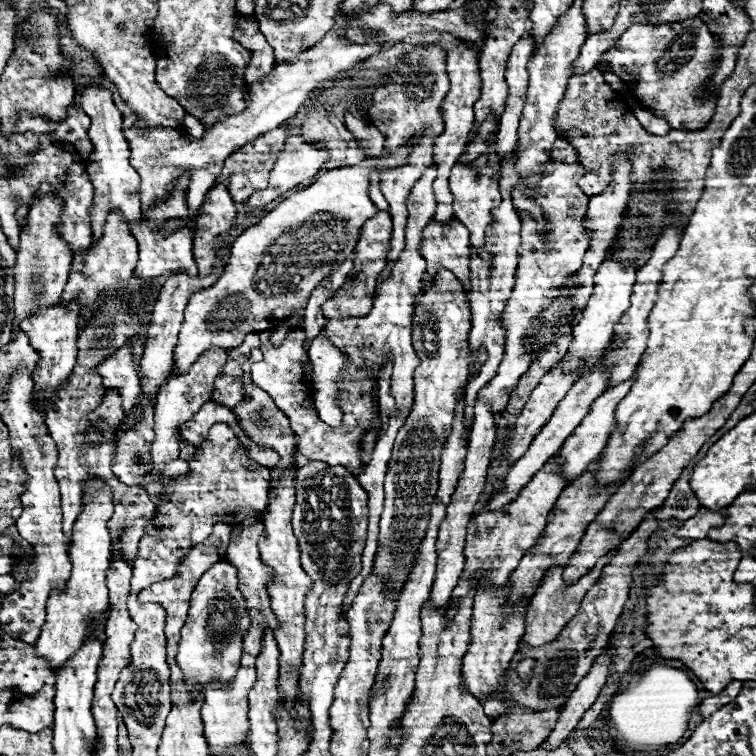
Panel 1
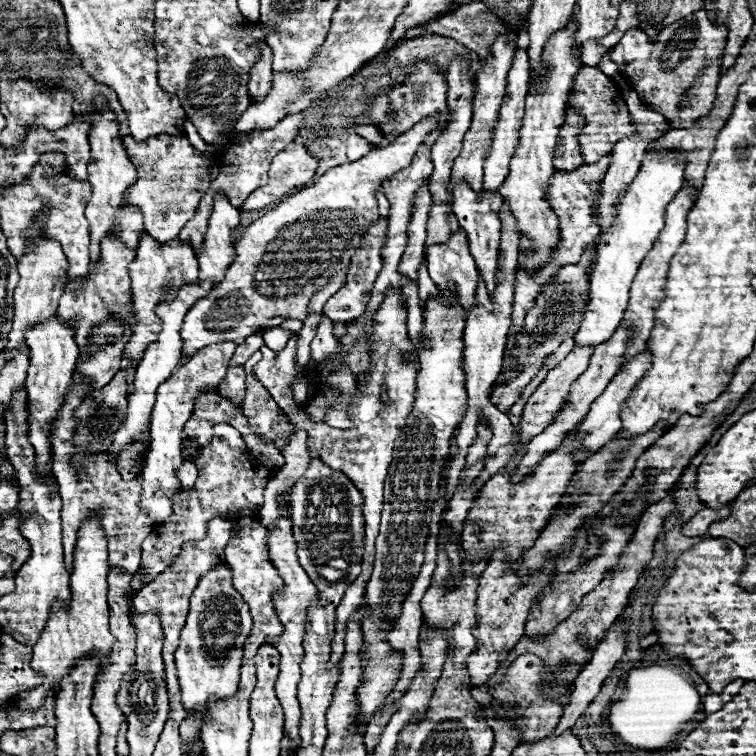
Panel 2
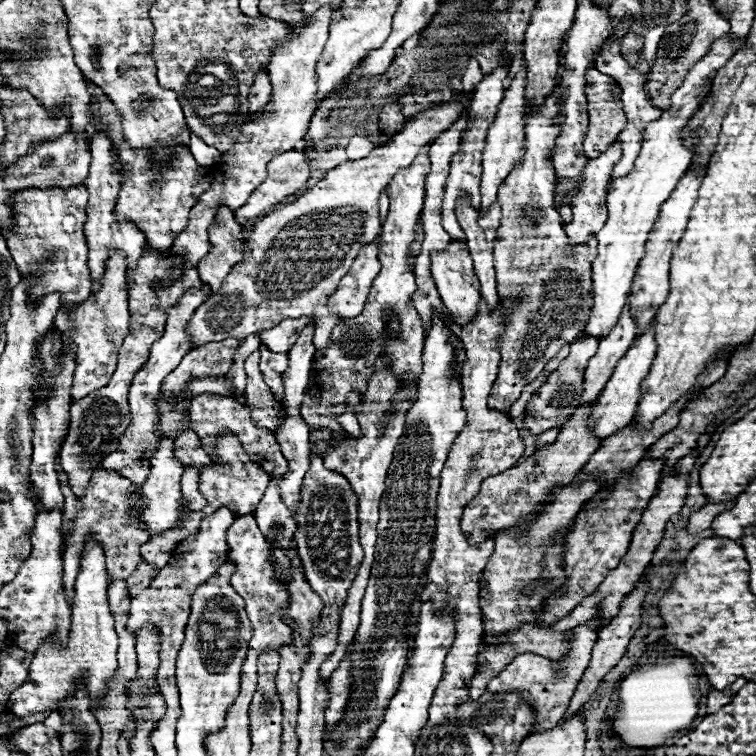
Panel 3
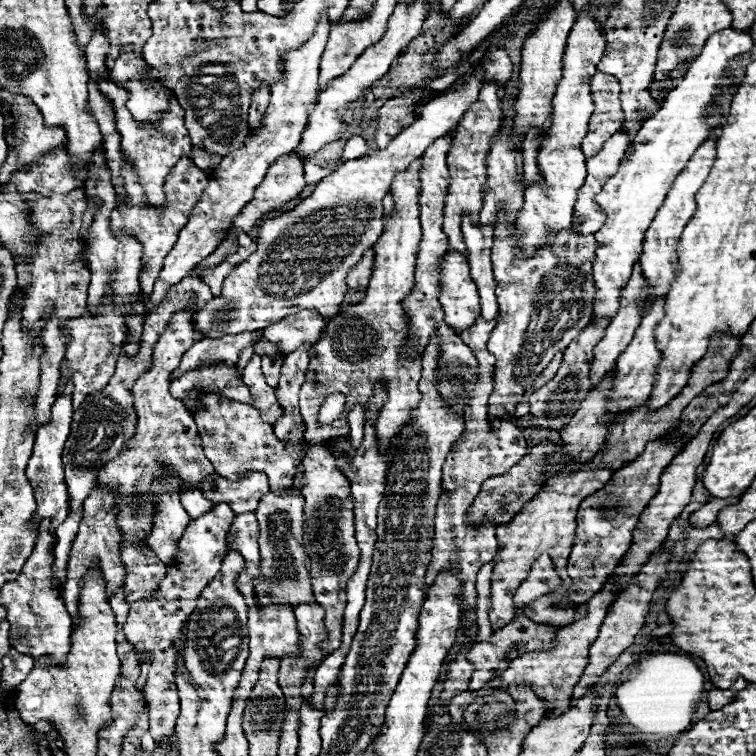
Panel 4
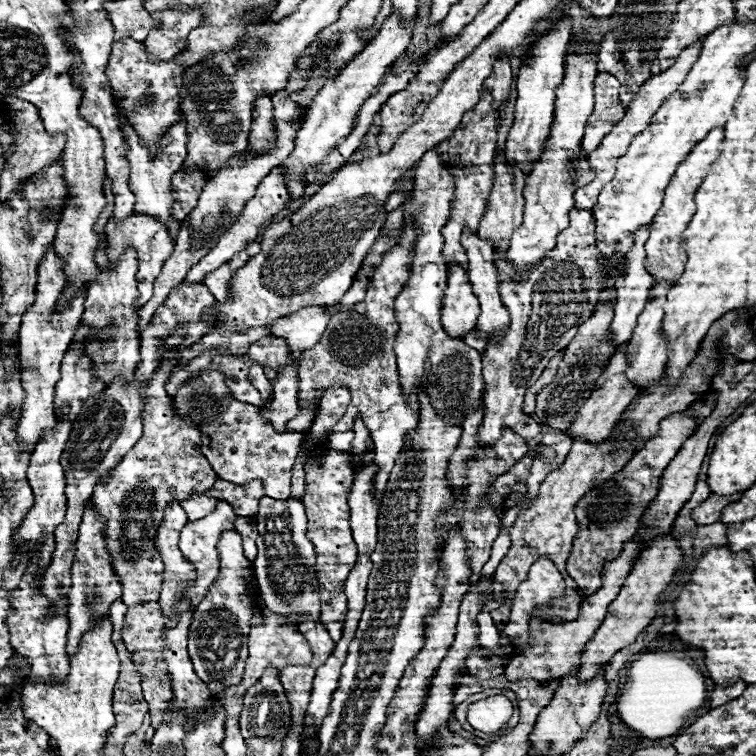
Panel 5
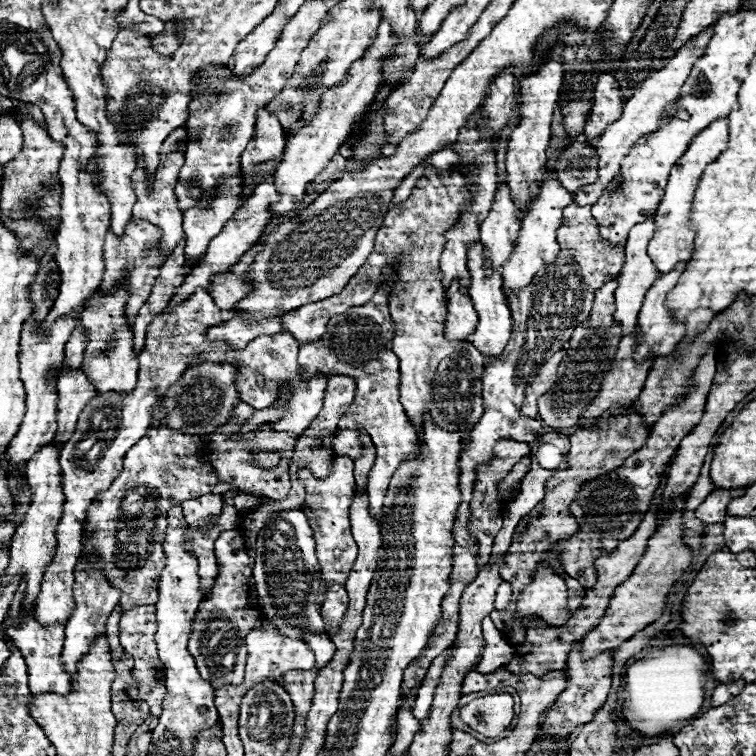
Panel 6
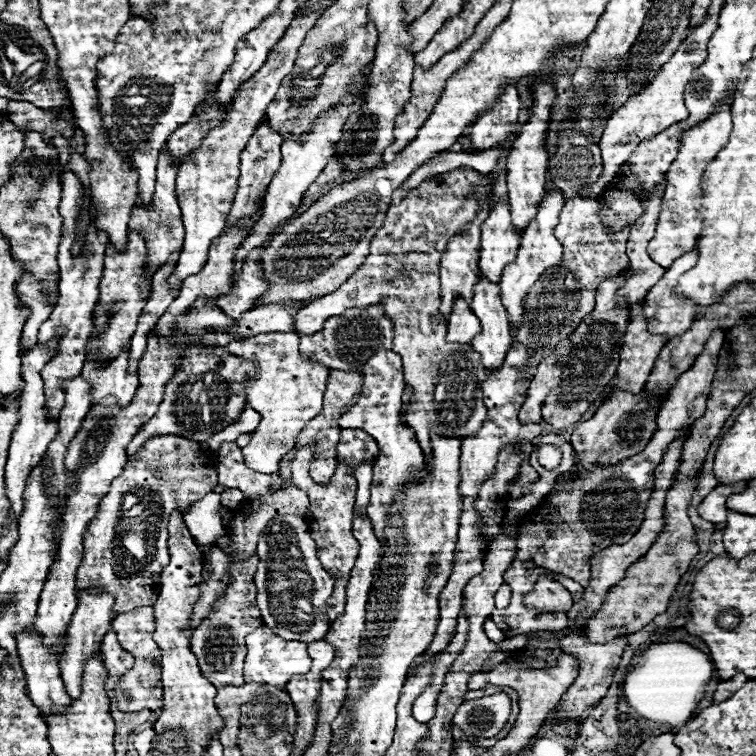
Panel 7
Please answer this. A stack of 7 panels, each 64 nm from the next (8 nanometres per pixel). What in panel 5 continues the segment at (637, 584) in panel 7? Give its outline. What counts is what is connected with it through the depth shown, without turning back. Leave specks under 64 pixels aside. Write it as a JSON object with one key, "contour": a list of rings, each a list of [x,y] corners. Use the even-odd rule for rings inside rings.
{"contour":[[[664,534],[664,536],[656,538],[652,542],[652,546],[640,554],[640,560],[634,564],[632,572],[628,574],[620,594],[608,606],[608,614],[606,614],[602,626],[596,630],[594,638],[586,644],[586,650],[582,654],[584,656],[582,668],[580,668],[580,674],[578,674],[580,680],[592,680],[592,676],[596,676],[596,672],[604,664],[608,664],[616,652],[630,646],[636,640],[636,636],[652,622],[652,618],[656,616],[658,596],[670,584],[674,572],[682,564],[684,564],[682,552],[680,552],[680,548],[676,546],[676,540],[670,534]]]}

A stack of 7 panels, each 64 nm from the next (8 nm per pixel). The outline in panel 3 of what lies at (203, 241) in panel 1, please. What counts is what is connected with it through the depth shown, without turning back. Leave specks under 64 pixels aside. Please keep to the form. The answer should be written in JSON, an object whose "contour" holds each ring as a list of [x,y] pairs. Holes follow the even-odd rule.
{"contour":[[[220,208],[216,214],[216,224],[208,228],[208,238],[212,240],[212,252],[204,256],[198,264],[200,280],[212,286],[212,292],[220,290],[222,280],[228,276],[230,268],[242,260],[244,234],[242,226],[236,222],[236,214],[230,208]]]}

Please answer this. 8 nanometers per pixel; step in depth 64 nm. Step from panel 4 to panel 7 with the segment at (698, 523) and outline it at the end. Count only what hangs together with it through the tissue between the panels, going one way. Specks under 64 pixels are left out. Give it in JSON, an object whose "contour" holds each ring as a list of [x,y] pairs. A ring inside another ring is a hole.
{"contour":[[[736,482],[732,486],[718,486],[718,488],[714,488],[704,498],[704,502],[698,506],[698,516],[702,516],[704,520],[708,520],[712,524],[724,522],[726,514],[728,514],[726,498],[732,496],[732,494],[736,494],[736,492],[744,492],[746,486],[748,486],[748,482]]]}

